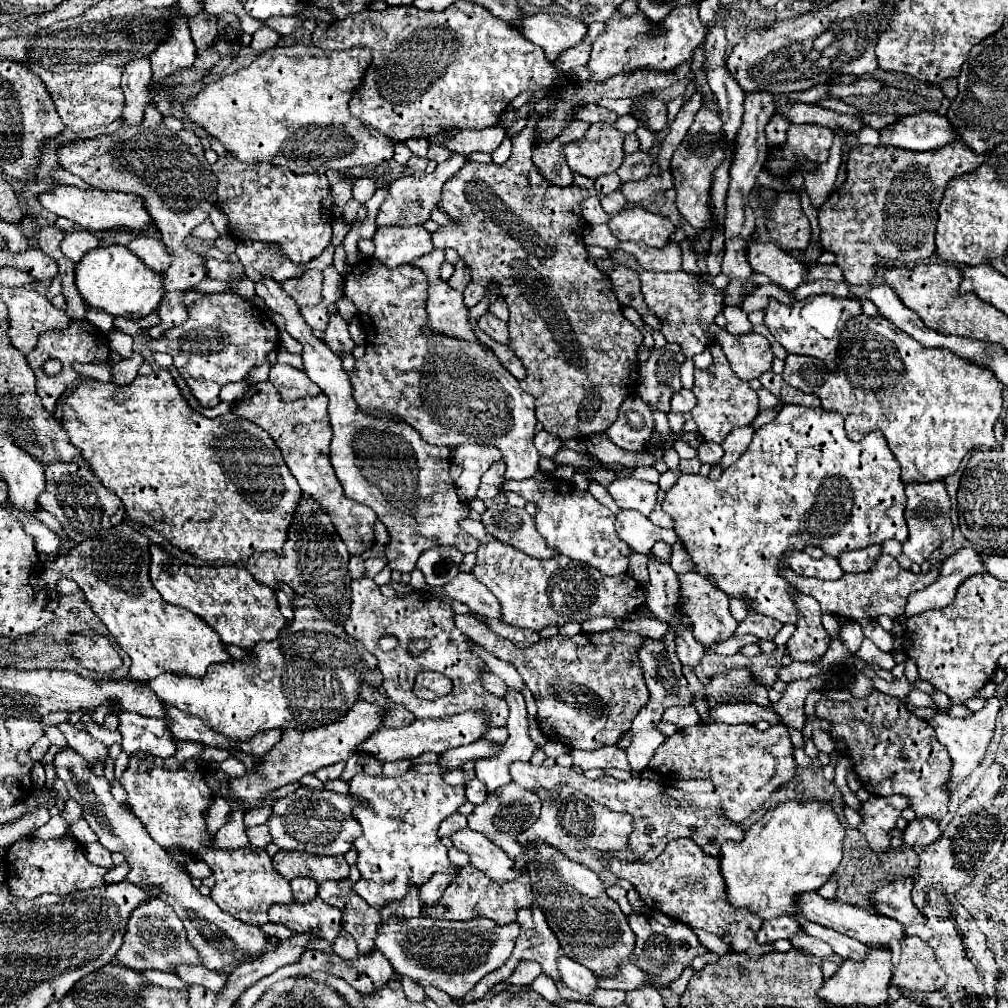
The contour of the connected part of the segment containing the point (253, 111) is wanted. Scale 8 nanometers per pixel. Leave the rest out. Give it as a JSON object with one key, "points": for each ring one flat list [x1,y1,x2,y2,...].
{"points":[[303,43,273,47,261,53,249,67,205,85,183,105,183,113,187,121,203,127,245,163,271,163,275,167,289,167,293,173,325,173,329,169,339,171,355,165,377,165,393,157,393,143,379,131,365,127,359,119,353,119,347,109,351,91,363,79,369,63,369,47,351,47,347,51,321,51]]}

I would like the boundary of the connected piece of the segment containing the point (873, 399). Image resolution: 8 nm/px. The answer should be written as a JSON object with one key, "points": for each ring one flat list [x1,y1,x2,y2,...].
{"points":[[865,313,847,321,841,331,839,355,835,369,829,369,823,361,807,355,789,353,783,371,785,383,795,389,815,393,823,401,825,411,837,411,845,417,845,431,851,441,861,441,871,431,881,431,901,465,901,479,909,481,941,481,953,475,967,455,975,447,993,447,993,423,1003,407,1003,383,989,371,975,363,953,355,945,349,925,349,907,333,899,333,885,317,867,317]]}

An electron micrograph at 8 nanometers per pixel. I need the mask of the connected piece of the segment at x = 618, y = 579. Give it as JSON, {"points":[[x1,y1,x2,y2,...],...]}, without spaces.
{"points":[[461,519,459,523,463,531,481,541,473,575,497,597,501,605,501,619,509,625,539,631,547,625,559,627,569,621,583,623,595,615,619,619,645,605,643,585,637,583,629,573,609,577,595,567,589,567,587,563,577,563,565,555,535,559,491,537,487,531,483,531,483,525,479,521]]}

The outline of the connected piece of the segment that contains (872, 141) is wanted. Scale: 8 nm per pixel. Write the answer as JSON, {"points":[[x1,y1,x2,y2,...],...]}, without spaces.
{"points":[[865,126,858,134,858,137,861,145,879,145,879,131,872,127]]}

